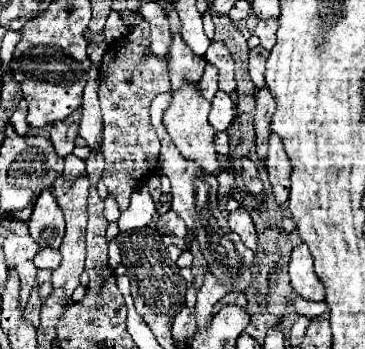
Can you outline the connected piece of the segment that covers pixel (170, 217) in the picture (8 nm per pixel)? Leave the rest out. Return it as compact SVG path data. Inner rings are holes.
M175 211L163 213L163 215L159 217L159 225L165 225L165 227L167 227L173 235L177 235L177 237L185 237L185 233L187 233L187 227L185 227L183 219L181 219Z

